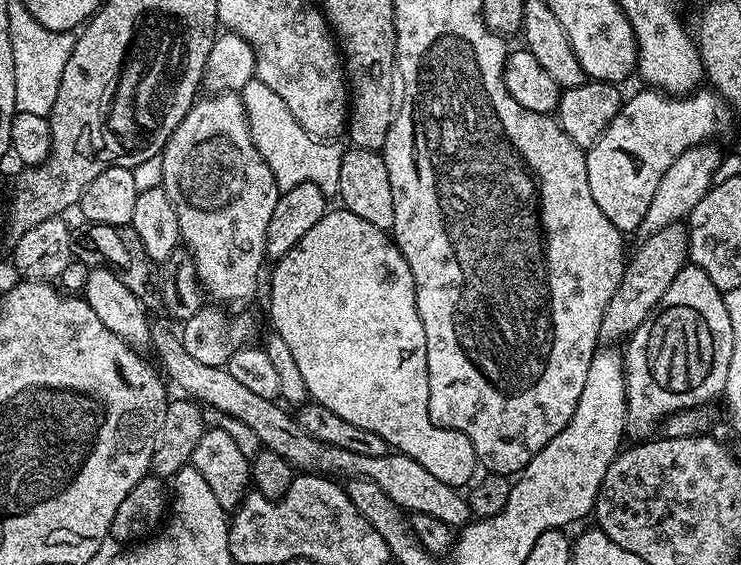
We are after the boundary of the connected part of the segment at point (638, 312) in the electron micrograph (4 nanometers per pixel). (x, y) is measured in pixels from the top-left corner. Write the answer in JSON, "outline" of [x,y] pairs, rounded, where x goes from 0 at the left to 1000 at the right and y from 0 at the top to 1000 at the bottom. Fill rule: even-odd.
{"outline":[[[927,395],[893,400],[888,414],[873,419],[864,430],[866,432],[858,450],[846,458],[839,499],[834,503],[834,513],[829,513],[829,527],[823,527],[818,556],[812,556],[810,598],[821,612],[830,611],[835,595],[852,596],[853,589],[861,584],[861,577],[866,577],[866,570],[880,554],[883,542],[888,542],[893,520],[904,513],[904,499],[915,492],[915,485],[931,460]]]}

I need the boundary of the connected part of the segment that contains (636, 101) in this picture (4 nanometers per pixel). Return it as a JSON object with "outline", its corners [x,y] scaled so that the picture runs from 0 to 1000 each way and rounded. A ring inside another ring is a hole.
{"outline":[[[868,159],[837,186],[837,200],[823,216],[823,223],[807,244],[799,262],[792,264],[791,308],[796,315],[796,343],[802,343],[802,358],[807,358],[807,372],[834,409],[852,414],[864,402],[866,386],[872,386],[872,372],[877,372],[877,356],[883,352],[883,336],[888,336],[888,322],[893,322],[893,308],[910,294],[910,287],[926,265],[939,255],[949,255],[962,246],[966,227],[977,219],[978,179],[965,161],[941,159],[927,166],[903,166],[889,159]]]}

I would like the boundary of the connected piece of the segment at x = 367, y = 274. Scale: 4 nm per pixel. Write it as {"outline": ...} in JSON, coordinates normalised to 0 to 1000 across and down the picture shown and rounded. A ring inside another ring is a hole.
{"outline":[[[453,365],[439,375],[437,384],[429,393],[424,393],[424,402],[405,423],[402,435],[397,435],[397,442],[387,446],[379,460],[371,462],[366,474],[367,504],[362,510],[362,559],[367,565],[368,577],[372,579],[368,581],[371,593],[378,595],[381,605],[386,605],[386,612],[391,612],[397,641],[413,674],[417,703],[425,713],[440,719],[440,726],[451,726],[451,733],[456,733],[456,740],[467,740],[467,747],[474,747],[478,754],[489,754],[489,761],[505,761],[505,768],[510,768],[510,775],[516,775],[524,784],[525,795],[541,800],[544,807],[559,811],[559,818],[564,818],[564,825],[570,825],[570,832],[580,832],[580,839],[586,839],[586,846],[591,846],[591,853],[602,853],[602,860],[617,867],[636,858],[644,841],[645,816],[634,775],[629,775],[629,768],[623,768],[618,761],[594,758],[580,740],[575,584],[570,584],[570,563],[564,563],[559,485],[553,485],[553,471],[537,442],[534,427],[529,423],[528,416],[517,404],[499,400],[499,393],[483,386],[483,379],[470,373],[468,368]]]}

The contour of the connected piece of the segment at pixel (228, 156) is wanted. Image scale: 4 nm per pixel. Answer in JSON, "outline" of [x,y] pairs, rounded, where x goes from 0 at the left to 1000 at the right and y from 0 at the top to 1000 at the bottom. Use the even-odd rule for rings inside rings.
{"outline":[[[293,163],[277,168],[277,172],[277,177],[275,172],[266,175],[265,182],[259,186],[259,191],[251,202],[251,209],[246,209],[240,230],[235,230],[235,237],[224,251],[220,269],[215,274],[219,287],[219,331],[224,350],[229,350],[229,358],[235,358],[235,379],[240,379],[243,421],[247,437],[259,451],[259,462],[270,494],[271,512],[279,522],[282,517],[291,529],[287,533],[309,542],[308,538],[318,538],[323,531],[337,529],[345,517],[345,494],[350,492],[356,467],[359,474],[359,455],[362,451],[359,442],[359,407],[364,400],[364,386],[370,381],[370,365],[375,365],[379,338],[372,327],[372,317],[364,301],[364,294],[354,280],[354,273],[348,273],[348,258],[343,258],[328,175],[316,163]]]}

